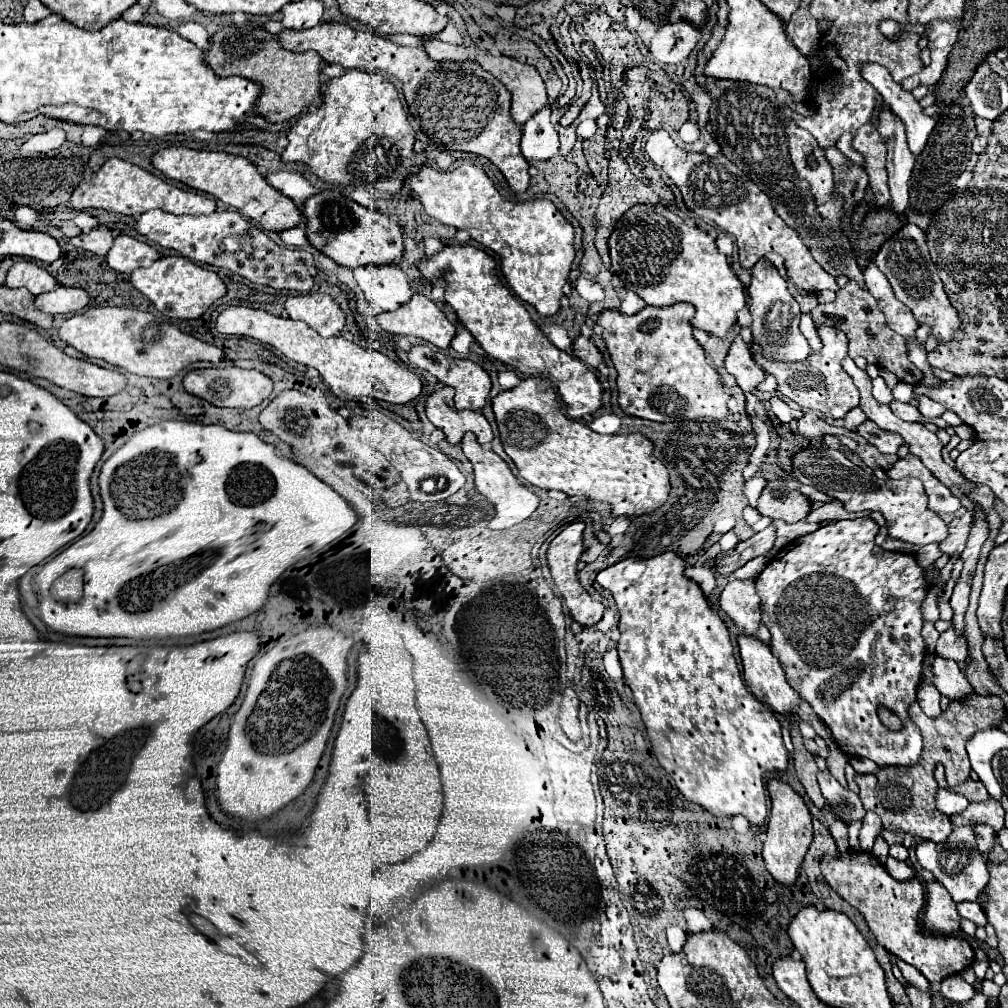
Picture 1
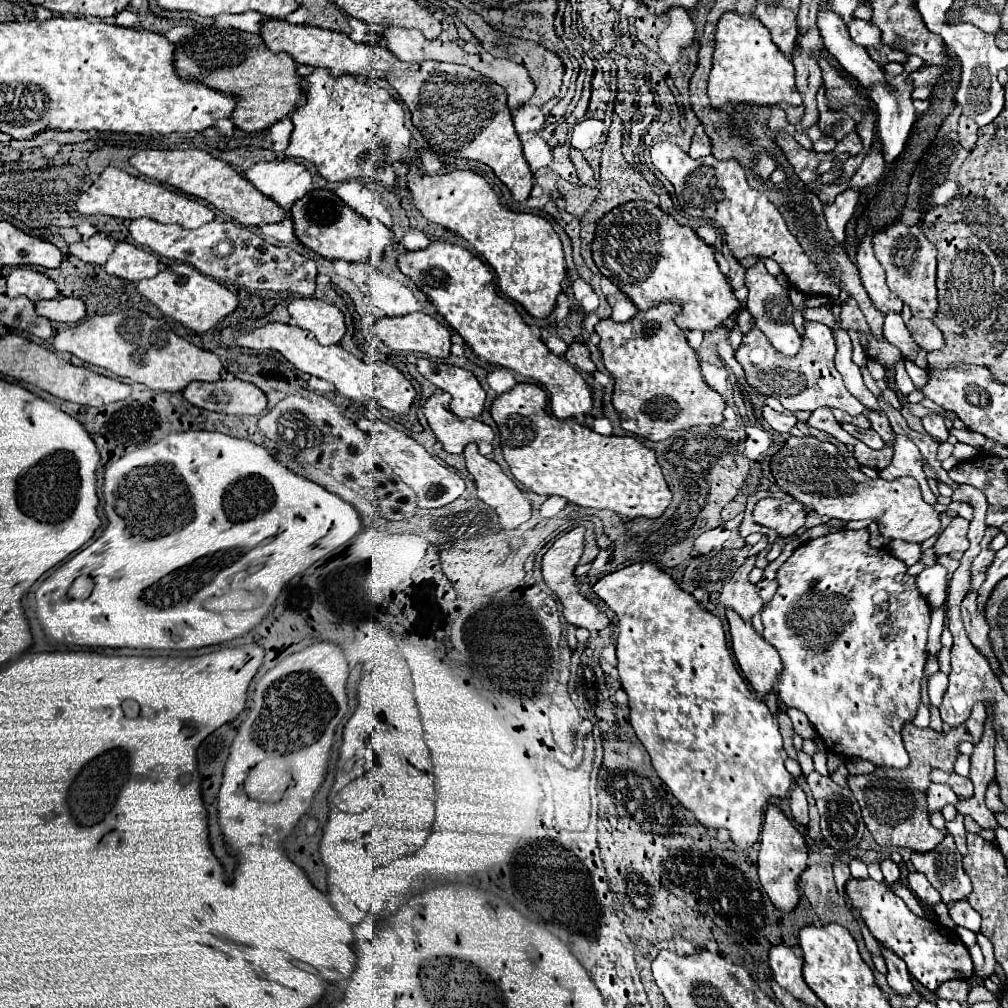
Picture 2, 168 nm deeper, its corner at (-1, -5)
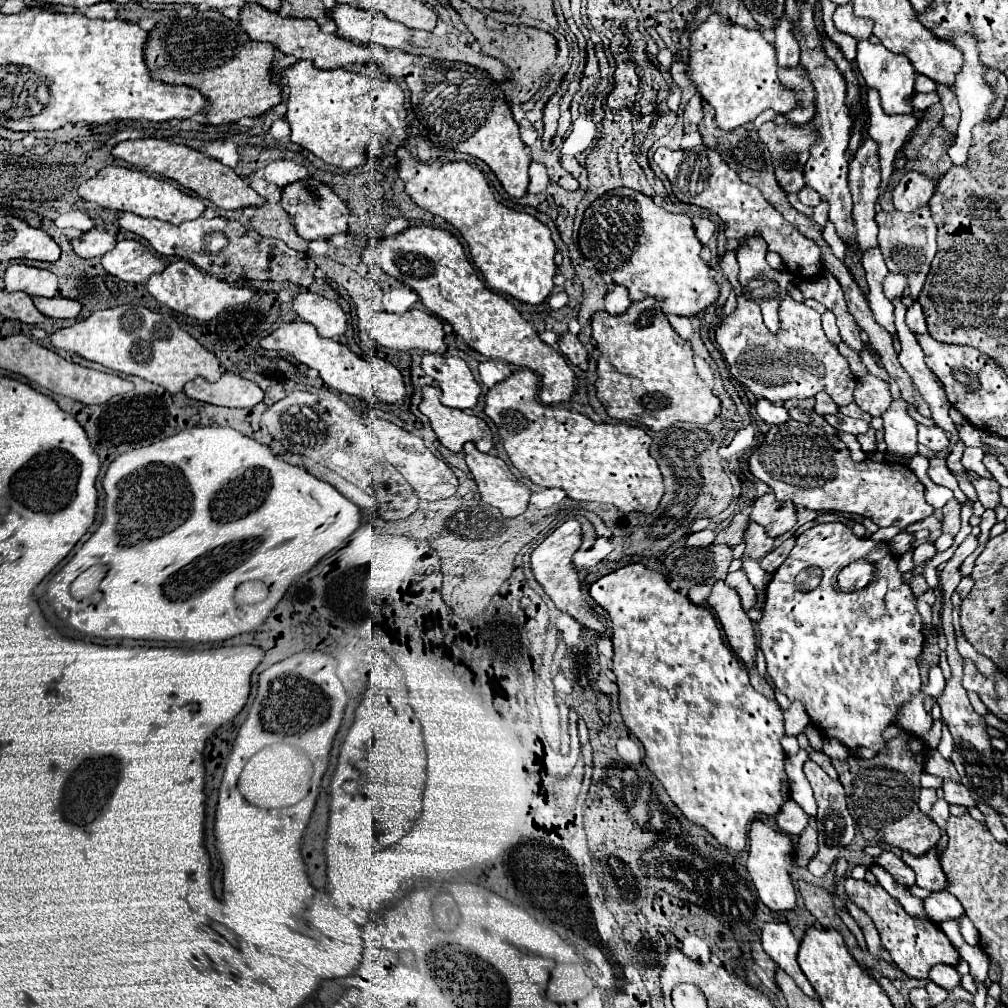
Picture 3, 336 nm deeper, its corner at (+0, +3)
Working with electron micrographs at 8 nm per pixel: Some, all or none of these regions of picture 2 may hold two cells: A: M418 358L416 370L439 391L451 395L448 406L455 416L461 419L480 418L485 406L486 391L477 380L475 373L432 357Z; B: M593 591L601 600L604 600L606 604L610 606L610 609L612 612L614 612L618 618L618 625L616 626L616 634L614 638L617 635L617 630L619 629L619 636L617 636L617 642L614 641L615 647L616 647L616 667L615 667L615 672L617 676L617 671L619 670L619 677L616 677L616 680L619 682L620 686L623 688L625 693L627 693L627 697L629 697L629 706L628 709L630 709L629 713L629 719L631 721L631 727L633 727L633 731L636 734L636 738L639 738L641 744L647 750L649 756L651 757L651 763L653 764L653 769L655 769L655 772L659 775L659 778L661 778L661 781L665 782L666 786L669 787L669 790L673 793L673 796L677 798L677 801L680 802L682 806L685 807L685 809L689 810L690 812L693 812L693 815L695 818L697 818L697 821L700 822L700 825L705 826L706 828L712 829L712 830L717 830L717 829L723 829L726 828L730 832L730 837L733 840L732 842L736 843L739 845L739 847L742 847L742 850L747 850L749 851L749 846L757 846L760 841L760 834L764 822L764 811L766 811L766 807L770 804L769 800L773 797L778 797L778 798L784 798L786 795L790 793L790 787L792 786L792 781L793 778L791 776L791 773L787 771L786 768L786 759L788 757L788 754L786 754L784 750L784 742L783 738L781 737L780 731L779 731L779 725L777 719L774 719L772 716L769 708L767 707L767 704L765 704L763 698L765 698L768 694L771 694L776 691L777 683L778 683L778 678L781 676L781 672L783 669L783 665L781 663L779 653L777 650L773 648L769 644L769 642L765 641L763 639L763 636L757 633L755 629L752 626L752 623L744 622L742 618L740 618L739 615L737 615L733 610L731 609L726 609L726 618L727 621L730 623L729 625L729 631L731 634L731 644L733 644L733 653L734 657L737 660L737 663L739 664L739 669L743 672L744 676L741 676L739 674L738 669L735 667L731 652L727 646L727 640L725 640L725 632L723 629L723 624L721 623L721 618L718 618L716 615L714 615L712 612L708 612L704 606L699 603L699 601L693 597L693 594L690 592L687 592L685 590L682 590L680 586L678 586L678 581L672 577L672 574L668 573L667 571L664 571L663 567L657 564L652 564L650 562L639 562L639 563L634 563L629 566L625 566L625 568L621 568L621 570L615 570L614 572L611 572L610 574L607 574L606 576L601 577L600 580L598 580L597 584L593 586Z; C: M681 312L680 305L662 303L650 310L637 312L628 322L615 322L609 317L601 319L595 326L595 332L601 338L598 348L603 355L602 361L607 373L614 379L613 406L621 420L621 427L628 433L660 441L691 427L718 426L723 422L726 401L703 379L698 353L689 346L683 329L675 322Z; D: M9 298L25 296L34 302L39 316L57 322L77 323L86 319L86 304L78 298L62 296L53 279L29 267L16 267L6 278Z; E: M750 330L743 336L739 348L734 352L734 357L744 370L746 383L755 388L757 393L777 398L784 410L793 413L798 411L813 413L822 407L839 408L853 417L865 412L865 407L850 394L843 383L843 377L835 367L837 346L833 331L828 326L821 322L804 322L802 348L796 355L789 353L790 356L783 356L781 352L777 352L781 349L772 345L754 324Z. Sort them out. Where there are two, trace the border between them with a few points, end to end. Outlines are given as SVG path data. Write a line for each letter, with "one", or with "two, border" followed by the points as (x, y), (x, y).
A: one
B: two, border (744, 676), (749, 686), (762, 699)
C: one
D: two, border (59, 295), (50, 299), (39, 299), (34, 303)
E: one

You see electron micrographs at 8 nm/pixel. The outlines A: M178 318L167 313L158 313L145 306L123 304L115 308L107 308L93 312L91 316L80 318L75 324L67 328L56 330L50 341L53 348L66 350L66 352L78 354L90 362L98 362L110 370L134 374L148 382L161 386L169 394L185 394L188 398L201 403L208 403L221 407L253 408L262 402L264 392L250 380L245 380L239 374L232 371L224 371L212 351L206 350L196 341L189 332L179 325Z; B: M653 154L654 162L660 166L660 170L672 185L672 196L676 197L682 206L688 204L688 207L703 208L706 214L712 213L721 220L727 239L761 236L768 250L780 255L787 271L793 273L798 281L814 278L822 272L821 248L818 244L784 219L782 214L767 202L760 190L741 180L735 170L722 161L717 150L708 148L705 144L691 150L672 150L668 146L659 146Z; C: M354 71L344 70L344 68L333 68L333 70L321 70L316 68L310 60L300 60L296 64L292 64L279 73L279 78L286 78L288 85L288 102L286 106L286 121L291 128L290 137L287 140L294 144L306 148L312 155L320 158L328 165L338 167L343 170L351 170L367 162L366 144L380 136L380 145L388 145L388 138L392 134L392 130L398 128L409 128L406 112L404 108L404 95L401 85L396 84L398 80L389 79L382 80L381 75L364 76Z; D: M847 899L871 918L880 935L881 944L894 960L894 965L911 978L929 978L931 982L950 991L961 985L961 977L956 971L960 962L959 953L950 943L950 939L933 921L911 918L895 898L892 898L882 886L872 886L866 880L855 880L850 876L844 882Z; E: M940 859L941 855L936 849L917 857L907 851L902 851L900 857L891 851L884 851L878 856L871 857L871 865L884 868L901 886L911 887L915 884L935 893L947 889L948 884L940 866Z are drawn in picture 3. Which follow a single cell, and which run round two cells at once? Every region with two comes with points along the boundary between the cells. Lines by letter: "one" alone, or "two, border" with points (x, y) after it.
A: two, border (222, 371), (215, 381), (209, 381), (200, 376), (194, 377), (183, 387), (183, 393)
B: one
C: one
D: two, border (955, 967), (947, 963), (936, 963), (929, 970), (928, 977)
E: two, border (899, 857), (913, 872), (915, 883)

